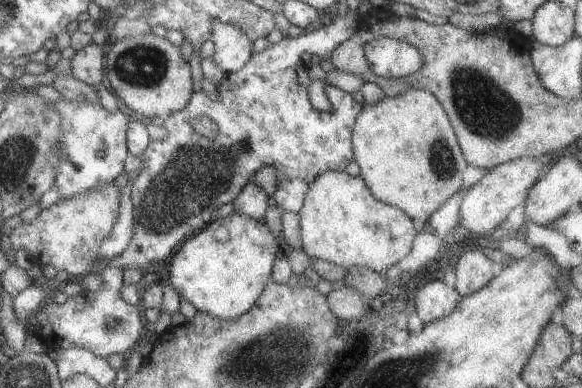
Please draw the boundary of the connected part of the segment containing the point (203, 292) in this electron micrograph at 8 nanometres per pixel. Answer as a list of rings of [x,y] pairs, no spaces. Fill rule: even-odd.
[[[246,183],[231,202],[234,212],[222,219],[214,217],[212,223],[186,239],[168,261],[168,283],[198,313],[214,319],[236,319],[256,303],[269,282],[274,259],[284,247],[262,222],[268,198],[254,183]]]

